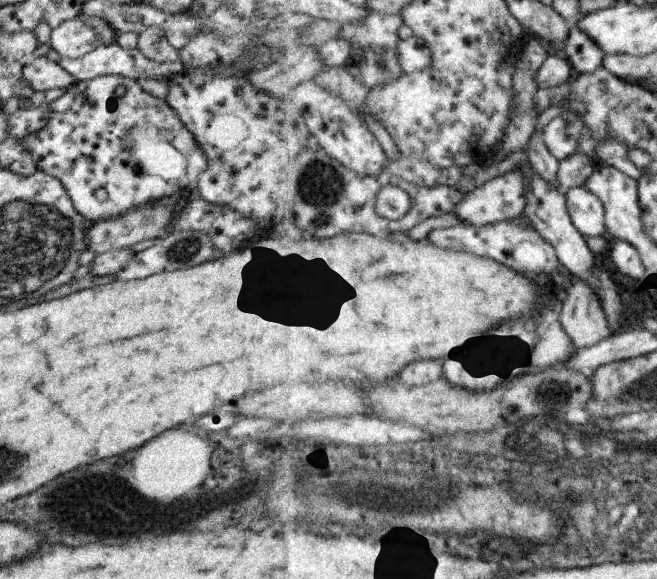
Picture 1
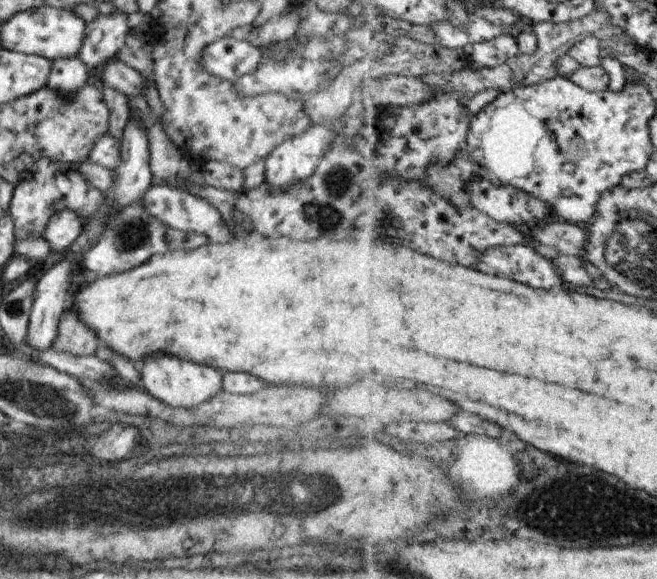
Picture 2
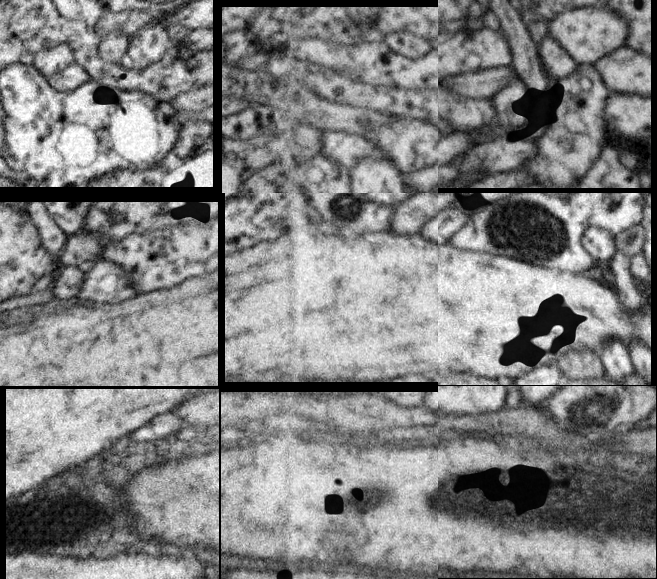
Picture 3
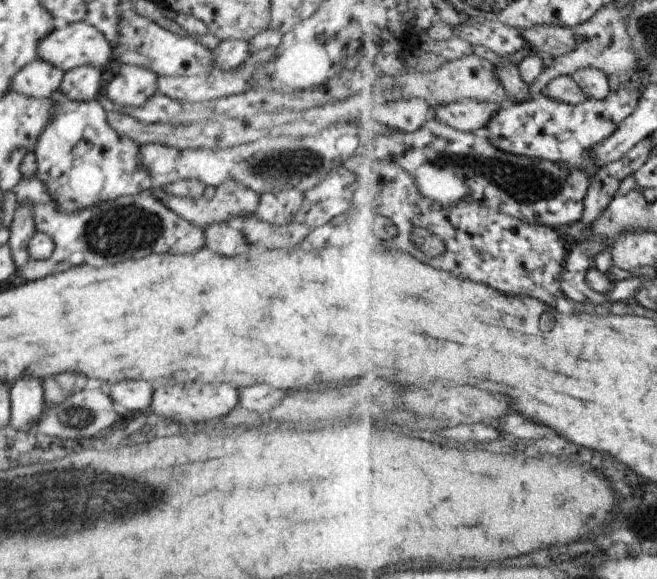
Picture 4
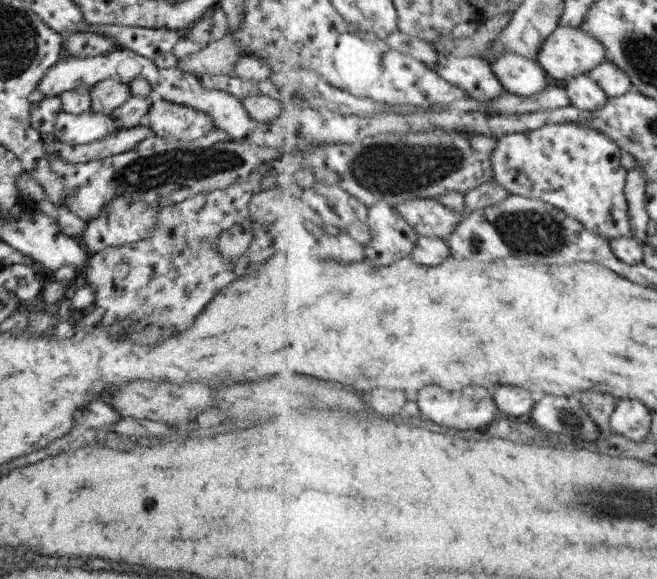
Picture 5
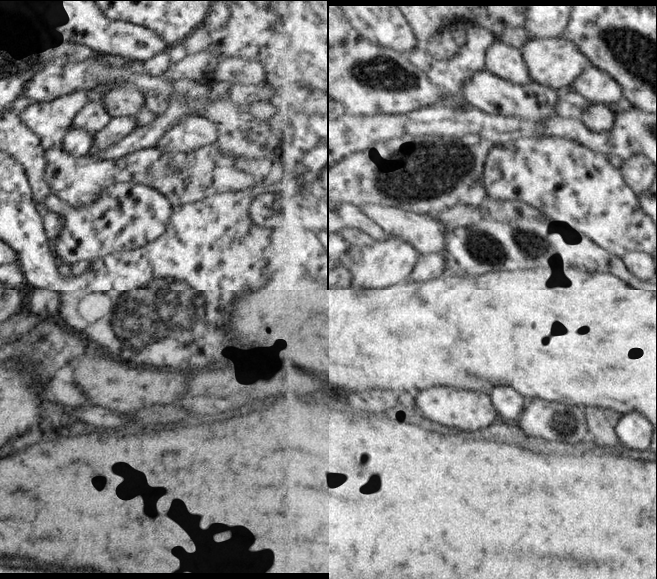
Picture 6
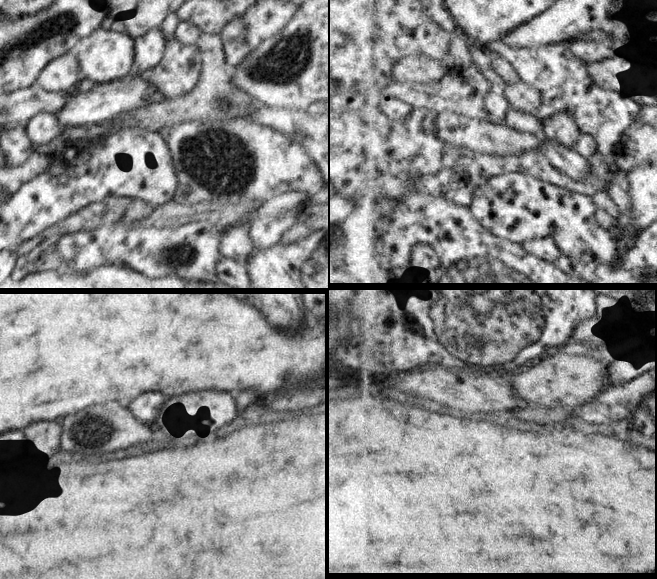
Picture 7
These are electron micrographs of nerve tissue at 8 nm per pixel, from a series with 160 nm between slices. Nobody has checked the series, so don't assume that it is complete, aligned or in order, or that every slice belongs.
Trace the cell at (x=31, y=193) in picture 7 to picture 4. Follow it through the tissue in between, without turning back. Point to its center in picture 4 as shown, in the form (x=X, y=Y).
(x=81, y=162)

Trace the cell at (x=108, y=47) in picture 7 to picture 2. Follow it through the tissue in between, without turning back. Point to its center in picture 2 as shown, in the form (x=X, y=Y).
(x=53, y=33)

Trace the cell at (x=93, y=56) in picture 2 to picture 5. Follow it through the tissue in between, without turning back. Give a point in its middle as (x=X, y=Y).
(x=585, y=93)

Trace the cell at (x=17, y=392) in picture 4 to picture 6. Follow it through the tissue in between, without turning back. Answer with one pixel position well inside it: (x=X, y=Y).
(x=636, y=432)

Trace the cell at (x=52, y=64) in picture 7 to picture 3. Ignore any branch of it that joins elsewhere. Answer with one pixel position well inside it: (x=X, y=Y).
(x=626, y=72)

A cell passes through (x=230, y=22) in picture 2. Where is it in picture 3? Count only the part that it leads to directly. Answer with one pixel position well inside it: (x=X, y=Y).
(x=413, y=145)

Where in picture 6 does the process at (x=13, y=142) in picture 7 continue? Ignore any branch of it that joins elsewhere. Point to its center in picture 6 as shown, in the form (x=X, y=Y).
(x=640, y=172)

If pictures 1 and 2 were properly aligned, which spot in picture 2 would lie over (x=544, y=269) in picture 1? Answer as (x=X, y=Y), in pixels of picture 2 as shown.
(x=112, y=269)

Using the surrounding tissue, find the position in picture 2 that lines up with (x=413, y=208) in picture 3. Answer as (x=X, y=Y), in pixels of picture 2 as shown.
(x=249, y=213)

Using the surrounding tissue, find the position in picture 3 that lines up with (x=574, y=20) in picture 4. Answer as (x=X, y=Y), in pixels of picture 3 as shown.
(x=75, y=14)

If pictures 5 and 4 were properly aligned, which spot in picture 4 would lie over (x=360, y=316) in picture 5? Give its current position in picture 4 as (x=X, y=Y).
(x=296, y=316)

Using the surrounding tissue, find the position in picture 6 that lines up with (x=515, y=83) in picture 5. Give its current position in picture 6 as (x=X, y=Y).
(x=513, y=88)

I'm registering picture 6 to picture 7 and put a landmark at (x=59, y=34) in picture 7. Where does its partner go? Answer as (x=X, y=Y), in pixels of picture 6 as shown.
(x=594, y=41)

